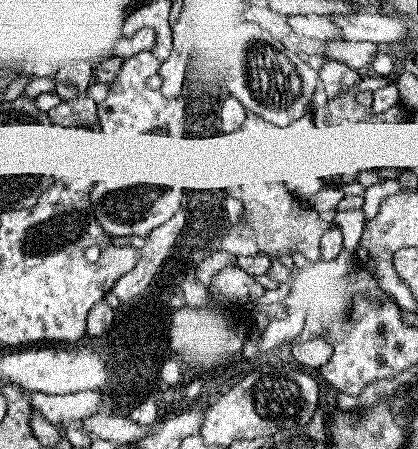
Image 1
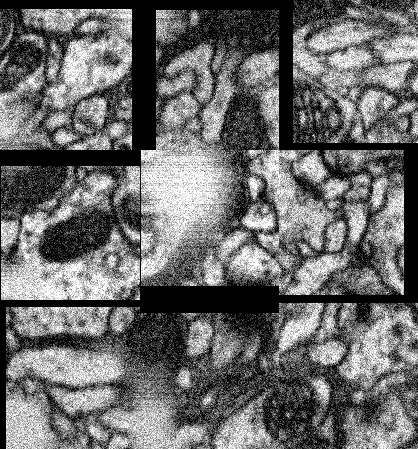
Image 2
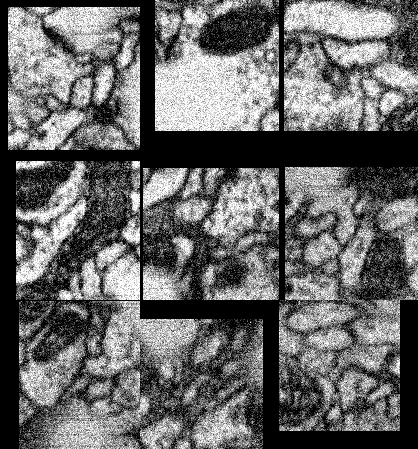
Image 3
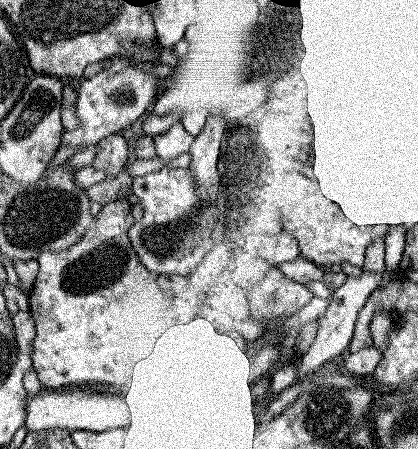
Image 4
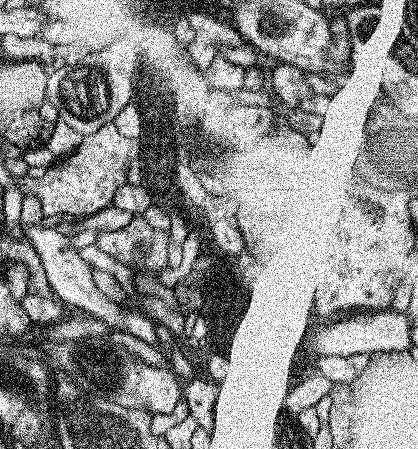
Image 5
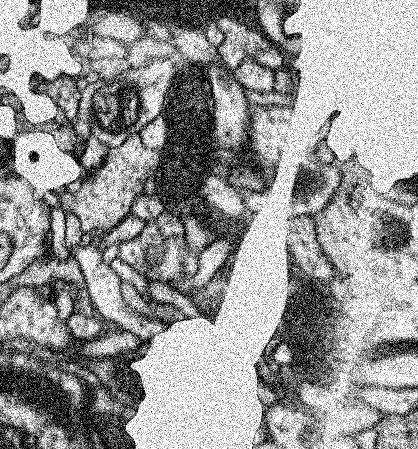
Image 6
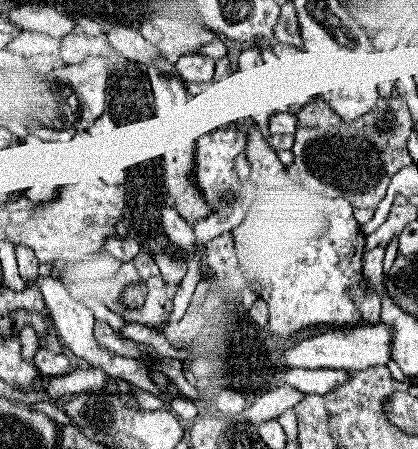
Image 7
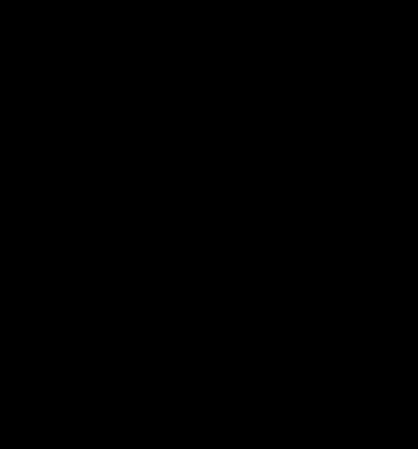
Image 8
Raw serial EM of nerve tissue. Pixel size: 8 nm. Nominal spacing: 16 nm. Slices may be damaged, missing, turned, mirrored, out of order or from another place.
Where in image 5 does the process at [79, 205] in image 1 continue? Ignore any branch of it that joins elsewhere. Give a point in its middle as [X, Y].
[344, 229]

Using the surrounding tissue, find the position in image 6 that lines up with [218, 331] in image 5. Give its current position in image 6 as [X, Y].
[308, 358]

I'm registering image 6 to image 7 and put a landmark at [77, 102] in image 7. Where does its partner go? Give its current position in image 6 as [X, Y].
[136, 105]

